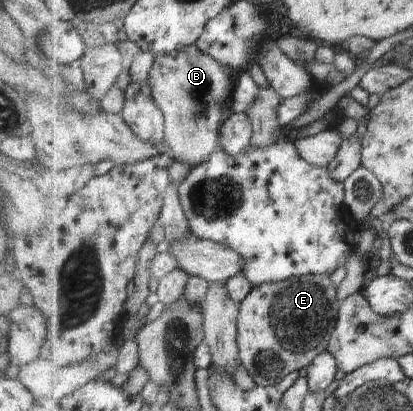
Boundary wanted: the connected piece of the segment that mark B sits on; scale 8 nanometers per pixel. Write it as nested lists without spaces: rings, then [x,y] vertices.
[[[198,44],[191,47],[183,47],[181,51],[173,53],[157,53],[155,67],[150,73],[149,91],[165,114],[166,141],[172,152],[181,163],[189,163],[193,168],[201,163],[209,161],[211,155],[217,153],[223,147],[220,145],[223,125],[227,121],[227,109],[231,103],[231,83],[235,70],[219,63],[218,59],[207,55]]]

